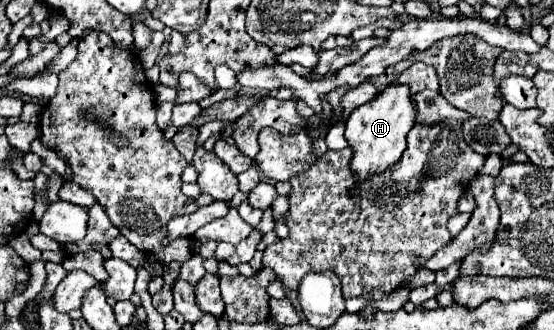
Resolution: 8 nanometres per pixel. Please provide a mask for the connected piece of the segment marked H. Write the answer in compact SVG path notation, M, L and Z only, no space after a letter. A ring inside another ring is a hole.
M390 85L372 101L360 105L346 123L346 141L354 149L350 169L358 181L364 181L376 173L386 171L402 157L406 149L406 135L416 123L416 107L412 103L410 87Z

